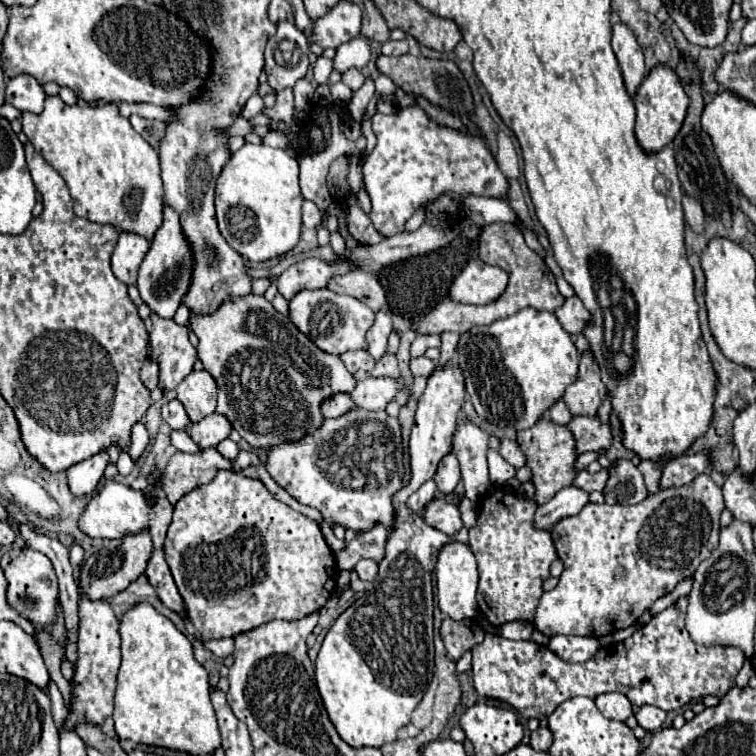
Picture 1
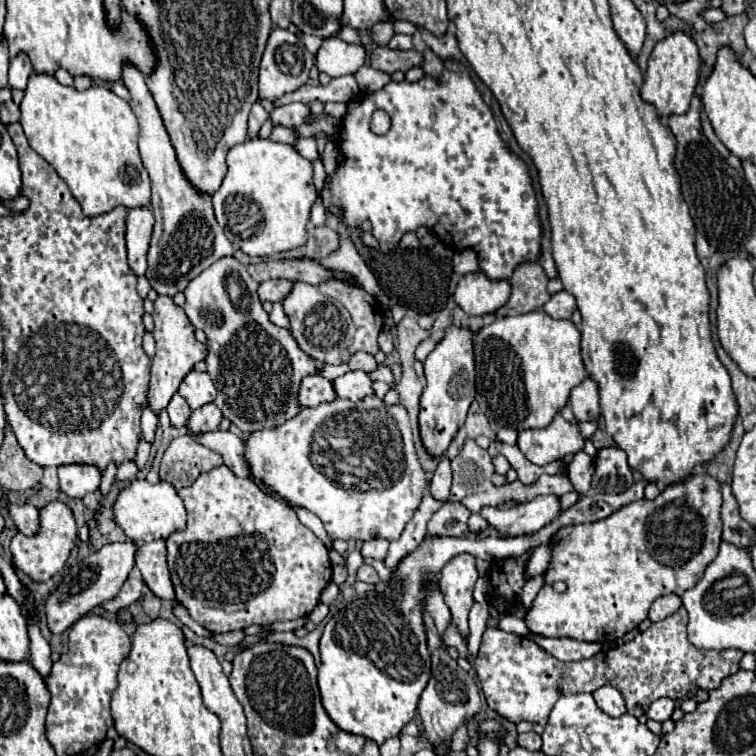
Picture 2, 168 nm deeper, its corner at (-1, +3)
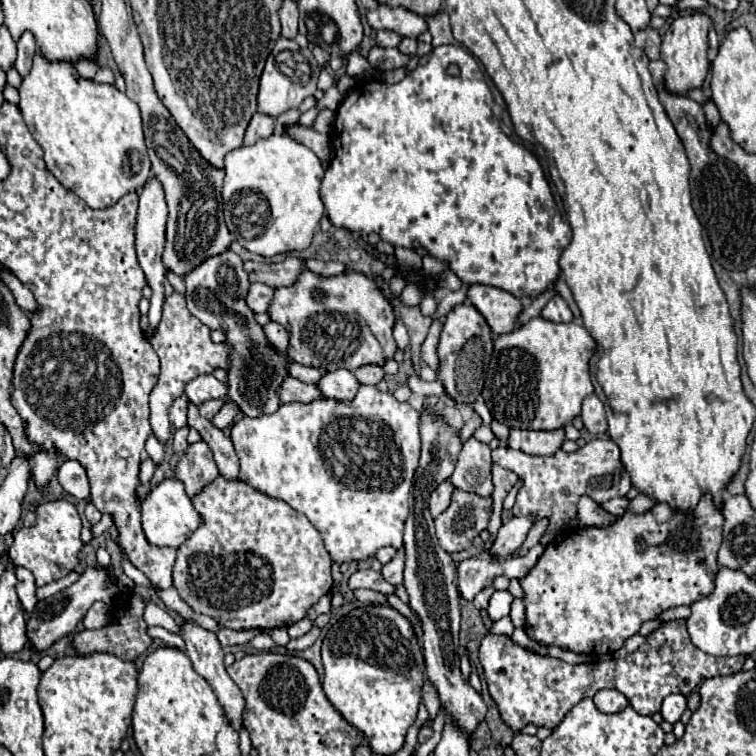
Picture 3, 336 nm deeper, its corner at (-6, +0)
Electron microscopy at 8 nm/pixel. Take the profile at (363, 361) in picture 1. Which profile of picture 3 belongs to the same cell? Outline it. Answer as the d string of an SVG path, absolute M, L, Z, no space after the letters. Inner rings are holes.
M364 365L354 371L354 377L360 385L378 385L384 379L384 369L378 365Z

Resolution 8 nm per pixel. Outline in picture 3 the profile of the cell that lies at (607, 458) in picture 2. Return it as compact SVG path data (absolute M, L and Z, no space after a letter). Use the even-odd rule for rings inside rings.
M592 439L574 453L556 451L550 457L536 457L510 447L498 447L492 451L492 459L504 469L516 473L522 481L512 513L516 517L534 515L538 521L548 517L550 523L540 539L540 545L548 545L552 537L556 537L568 521L576 517L576 505L582 495L592 497L598 503L606 503L608 499L624 497L630 489L630 477L620 461L620 449L612 439Z

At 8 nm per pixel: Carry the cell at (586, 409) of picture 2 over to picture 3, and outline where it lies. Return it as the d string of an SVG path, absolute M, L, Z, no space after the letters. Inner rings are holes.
M590 395L590 397L584 399L580 417L584 421L584 427L590 433L594 433L594 435L606 433L606 429L608 429L608 425L606 425L606 411L604 411L602 401L596 395Z

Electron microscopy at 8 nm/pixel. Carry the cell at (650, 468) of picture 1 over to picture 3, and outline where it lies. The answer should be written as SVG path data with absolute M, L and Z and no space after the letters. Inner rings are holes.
M636 495L630 503L628 503L628 511L630 513L636 513L636 515L640 515L640 513L646 513L648 509L652 509L654 507L654 499L650 499L650 497L646 497L646 495Z

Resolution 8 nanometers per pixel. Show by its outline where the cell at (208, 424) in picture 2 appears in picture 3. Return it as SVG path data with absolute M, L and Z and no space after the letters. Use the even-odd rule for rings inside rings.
M210 399L210 401L204 401L204 403L200 405L200 415L206 417L206 419L212 419L212 417L220 411L222 405L224 405L224 399Z

